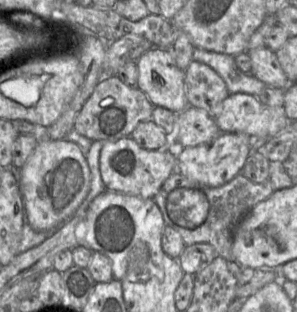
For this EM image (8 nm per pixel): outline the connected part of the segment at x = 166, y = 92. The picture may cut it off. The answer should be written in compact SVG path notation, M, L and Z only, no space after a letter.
M153 47L136 61L138 80L136 86L143 91L150 102L156 107L160 106L174 113L180 113L188 106L184 90L184 71L179 69L169 49Z

